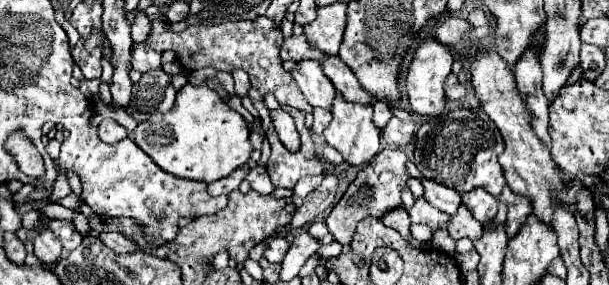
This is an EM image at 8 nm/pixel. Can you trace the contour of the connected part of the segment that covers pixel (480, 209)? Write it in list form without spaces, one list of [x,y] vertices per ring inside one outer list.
[[[474,189],[470,193],[464,193],[462,201],[480,223],[492,221],[498,213],[498,199],[486,193],[484,189]]]

